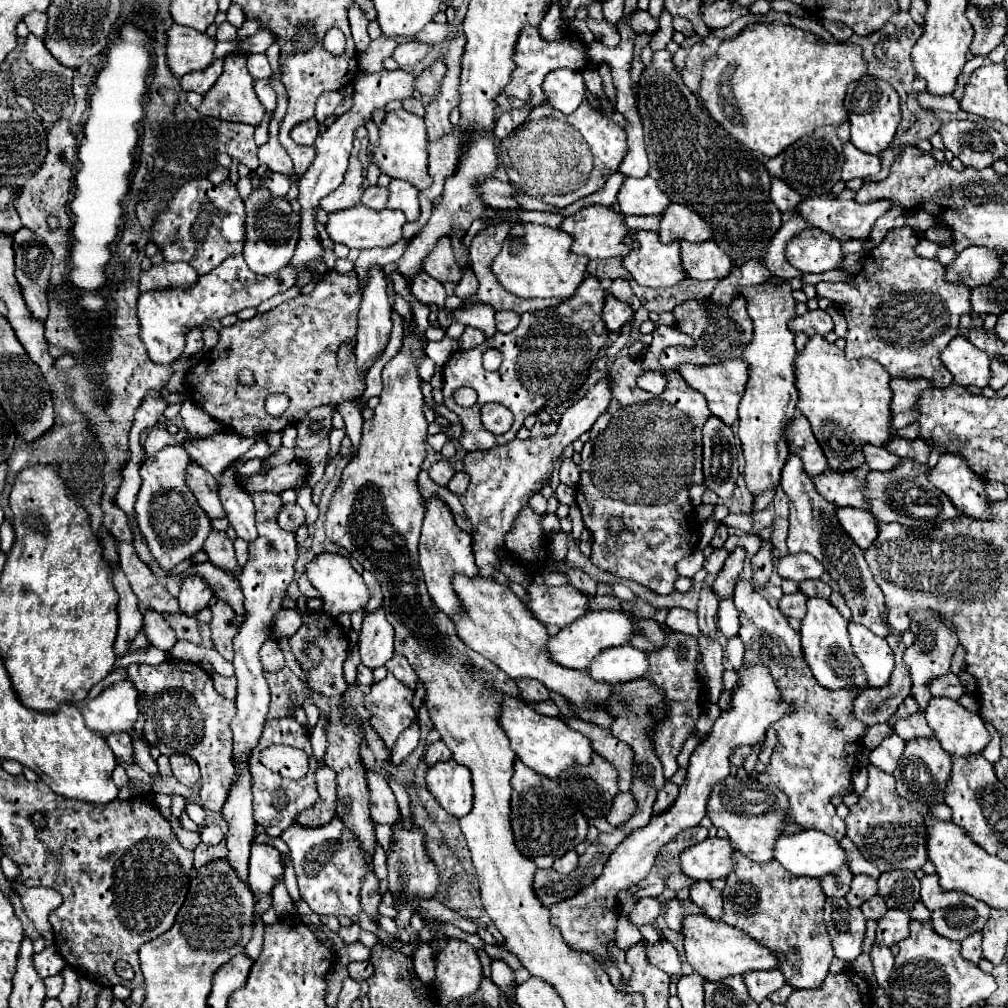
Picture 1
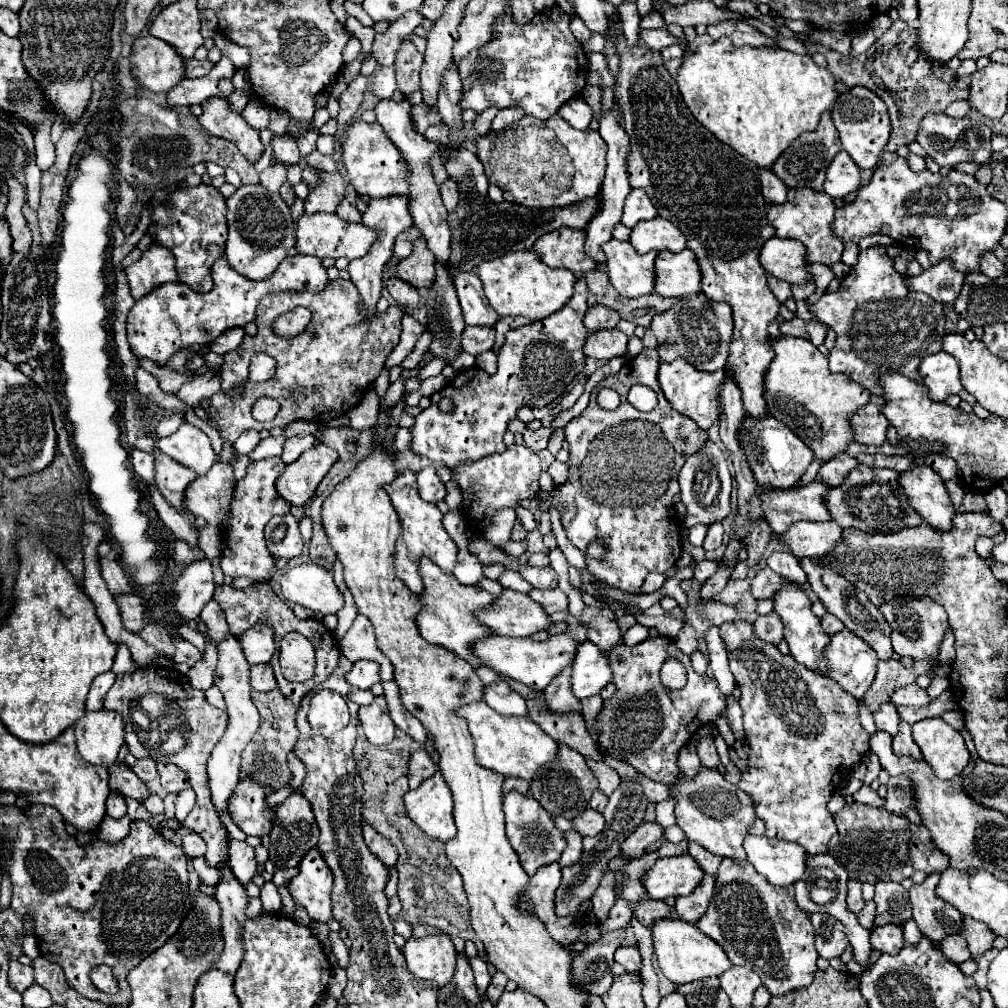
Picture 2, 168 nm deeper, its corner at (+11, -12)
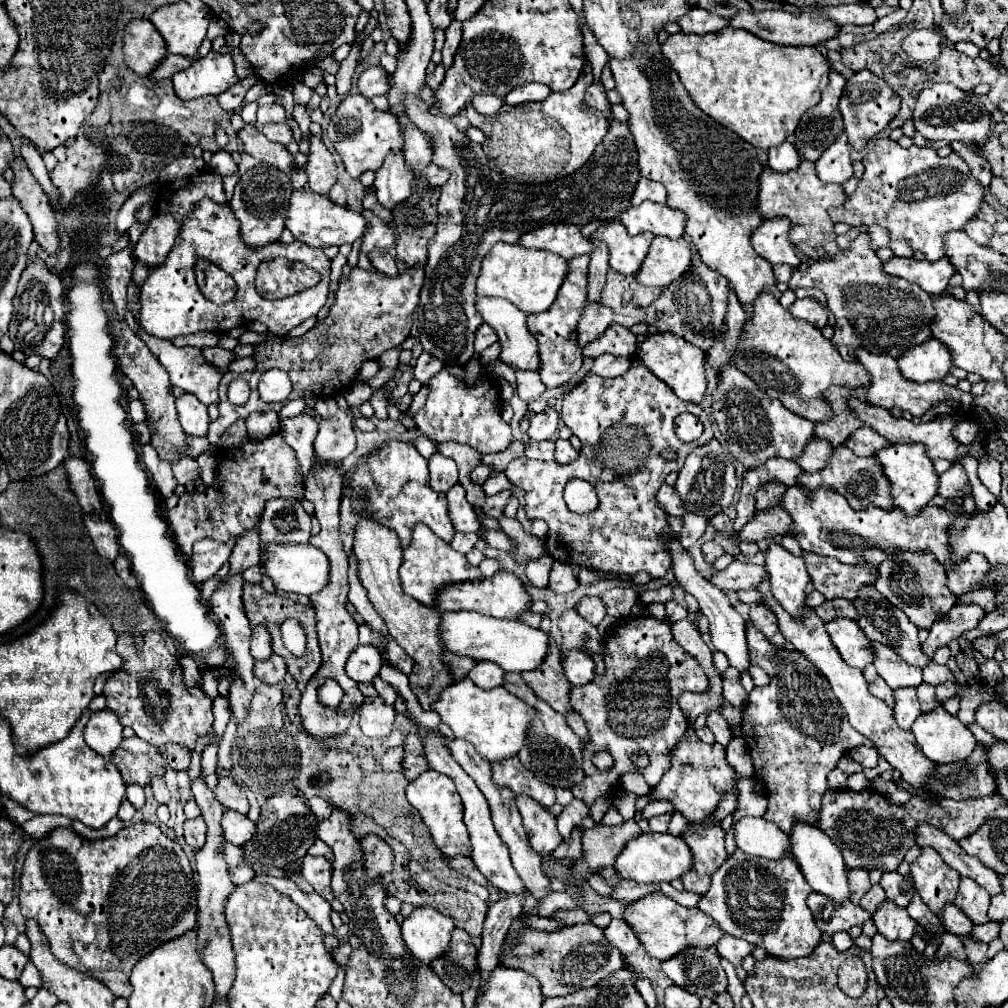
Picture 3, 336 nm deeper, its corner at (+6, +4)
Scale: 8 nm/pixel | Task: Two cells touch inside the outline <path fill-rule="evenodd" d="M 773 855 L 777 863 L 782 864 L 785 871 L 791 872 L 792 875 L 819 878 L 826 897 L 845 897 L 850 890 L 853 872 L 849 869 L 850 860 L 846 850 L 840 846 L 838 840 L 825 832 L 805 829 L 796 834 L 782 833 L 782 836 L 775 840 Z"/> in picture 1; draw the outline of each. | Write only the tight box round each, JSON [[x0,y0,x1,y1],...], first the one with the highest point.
[[773,829,850,878],[819,867,853,897]]

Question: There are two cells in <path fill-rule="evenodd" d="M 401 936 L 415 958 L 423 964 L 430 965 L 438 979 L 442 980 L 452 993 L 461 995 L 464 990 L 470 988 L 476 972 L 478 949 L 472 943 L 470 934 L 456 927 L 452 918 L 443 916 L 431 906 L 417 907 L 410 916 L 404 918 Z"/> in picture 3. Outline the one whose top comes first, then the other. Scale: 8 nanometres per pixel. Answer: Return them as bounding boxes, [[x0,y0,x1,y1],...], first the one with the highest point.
[[401,906,456,965],[430,927,478,995]]

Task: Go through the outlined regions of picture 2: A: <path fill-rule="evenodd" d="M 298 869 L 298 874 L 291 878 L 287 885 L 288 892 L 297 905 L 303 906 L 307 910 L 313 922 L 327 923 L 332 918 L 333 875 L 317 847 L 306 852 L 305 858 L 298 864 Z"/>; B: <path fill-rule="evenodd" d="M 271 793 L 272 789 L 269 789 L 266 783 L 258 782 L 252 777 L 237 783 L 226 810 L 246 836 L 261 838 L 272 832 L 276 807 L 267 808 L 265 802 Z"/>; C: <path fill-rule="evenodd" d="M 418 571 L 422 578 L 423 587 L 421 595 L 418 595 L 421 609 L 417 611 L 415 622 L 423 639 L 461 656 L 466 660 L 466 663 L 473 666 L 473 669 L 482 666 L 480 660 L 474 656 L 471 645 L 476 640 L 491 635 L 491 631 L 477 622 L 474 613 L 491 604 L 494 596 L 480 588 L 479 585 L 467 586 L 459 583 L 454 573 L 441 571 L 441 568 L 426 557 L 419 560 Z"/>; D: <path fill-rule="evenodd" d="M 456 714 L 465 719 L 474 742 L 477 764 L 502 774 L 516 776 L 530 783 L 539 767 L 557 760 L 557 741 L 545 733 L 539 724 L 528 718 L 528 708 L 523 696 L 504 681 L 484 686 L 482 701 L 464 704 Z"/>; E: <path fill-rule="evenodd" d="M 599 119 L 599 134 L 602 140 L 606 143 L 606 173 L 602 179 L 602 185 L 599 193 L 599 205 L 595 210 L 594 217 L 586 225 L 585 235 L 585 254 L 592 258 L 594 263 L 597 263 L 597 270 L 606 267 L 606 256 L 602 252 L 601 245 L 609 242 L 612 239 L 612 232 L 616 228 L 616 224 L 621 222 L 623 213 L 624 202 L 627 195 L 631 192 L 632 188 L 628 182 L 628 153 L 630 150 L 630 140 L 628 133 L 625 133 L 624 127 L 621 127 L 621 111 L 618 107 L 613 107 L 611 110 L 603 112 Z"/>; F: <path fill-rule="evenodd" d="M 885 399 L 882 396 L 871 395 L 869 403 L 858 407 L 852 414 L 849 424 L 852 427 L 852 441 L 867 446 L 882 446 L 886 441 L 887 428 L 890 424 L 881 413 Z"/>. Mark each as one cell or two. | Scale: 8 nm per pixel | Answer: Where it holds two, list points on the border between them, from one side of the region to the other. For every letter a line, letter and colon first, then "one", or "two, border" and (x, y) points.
A: one
B: one
C: one
D: two, border (482, 701), (503, 715), (527, 716)
E: one
F: one

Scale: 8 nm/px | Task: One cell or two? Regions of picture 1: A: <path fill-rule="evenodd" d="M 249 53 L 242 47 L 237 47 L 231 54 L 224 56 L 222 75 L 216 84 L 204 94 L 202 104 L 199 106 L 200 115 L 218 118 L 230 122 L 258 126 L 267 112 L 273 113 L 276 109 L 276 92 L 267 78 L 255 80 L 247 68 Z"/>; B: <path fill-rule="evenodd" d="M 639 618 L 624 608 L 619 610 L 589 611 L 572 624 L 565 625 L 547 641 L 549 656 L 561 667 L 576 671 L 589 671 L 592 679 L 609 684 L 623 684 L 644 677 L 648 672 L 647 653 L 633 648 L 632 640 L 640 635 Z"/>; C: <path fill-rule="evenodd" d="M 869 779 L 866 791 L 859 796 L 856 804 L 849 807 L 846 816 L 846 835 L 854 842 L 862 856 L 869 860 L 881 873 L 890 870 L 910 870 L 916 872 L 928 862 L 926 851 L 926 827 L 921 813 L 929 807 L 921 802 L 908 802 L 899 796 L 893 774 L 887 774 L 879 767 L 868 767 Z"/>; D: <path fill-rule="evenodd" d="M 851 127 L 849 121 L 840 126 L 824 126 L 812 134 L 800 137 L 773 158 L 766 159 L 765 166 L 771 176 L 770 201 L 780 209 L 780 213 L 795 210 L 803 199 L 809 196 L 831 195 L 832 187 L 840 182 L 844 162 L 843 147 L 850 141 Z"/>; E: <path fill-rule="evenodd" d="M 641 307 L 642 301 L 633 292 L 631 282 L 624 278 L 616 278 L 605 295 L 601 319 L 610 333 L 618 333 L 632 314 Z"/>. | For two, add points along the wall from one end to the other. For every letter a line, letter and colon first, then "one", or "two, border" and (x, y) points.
A: two, border (255, 80), (253, 83), (255, 96), (267, 111)
B: two, border (630, 645), (608, 647), (589, 663), (587, 669)
C: one
D: two, border (771, 177), (781, 179), (803, 198)
E: two, border (608, 292), (626, 302), (634, 311)

